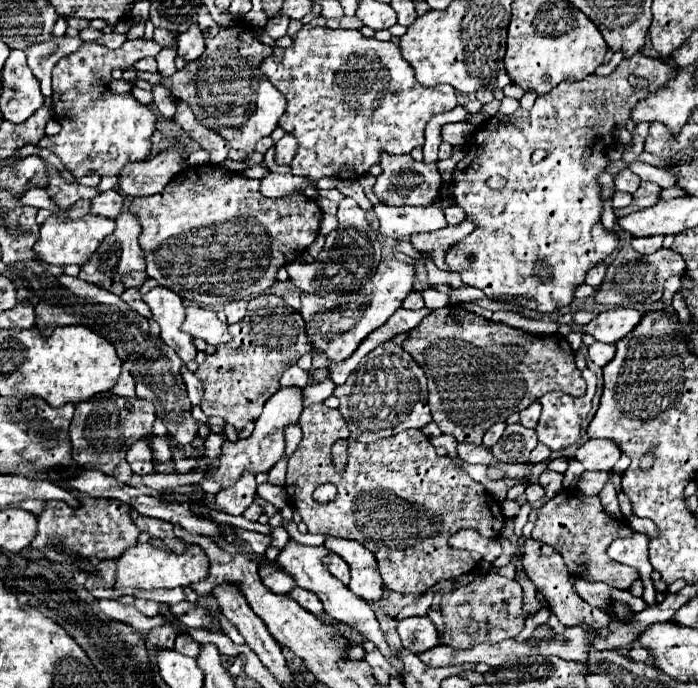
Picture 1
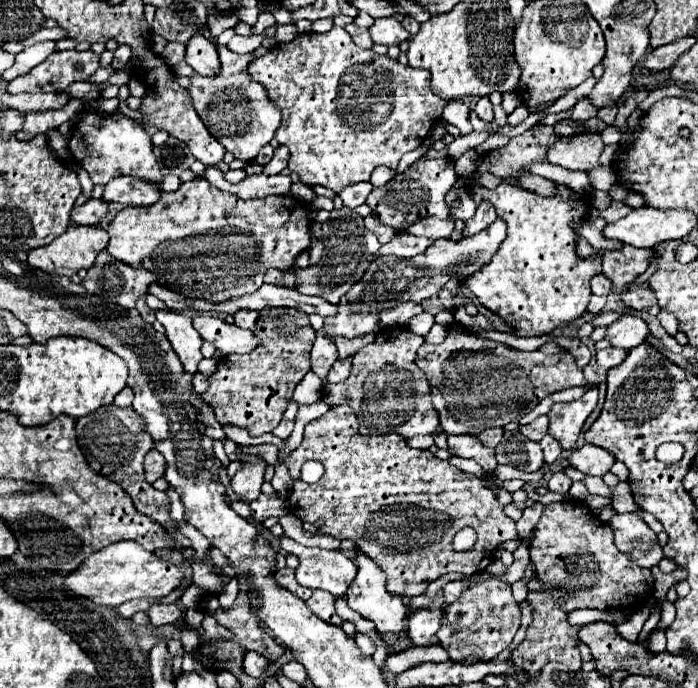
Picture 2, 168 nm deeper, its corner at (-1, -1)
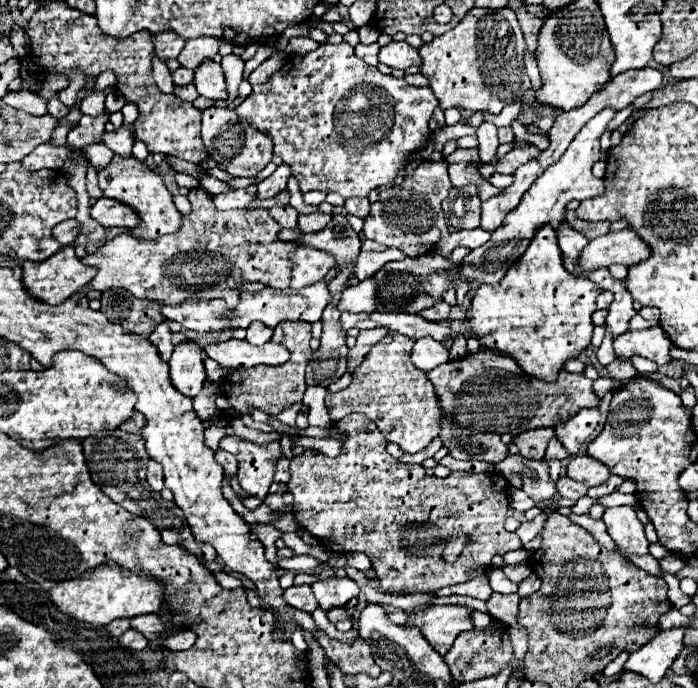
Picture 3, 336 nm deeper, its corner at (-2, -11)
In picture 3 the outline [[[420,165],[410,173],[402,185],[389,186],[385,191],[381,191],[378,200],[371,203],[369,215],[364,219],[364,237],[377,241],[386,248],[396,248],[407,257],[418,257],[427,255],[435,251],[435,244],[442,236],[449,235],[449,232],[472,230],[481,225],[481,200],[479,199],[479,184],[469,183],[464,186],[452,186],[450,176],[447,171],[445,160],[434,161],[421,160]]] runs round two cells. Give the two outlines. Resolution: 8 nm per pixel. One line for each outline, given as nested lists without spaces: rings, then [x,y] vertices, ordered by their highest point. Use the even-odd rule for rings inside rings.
[[[421,160],[419,164],[416,165],[412,173],[405,177],[401,183],[402,185],[389,186],[388,189],[379,193],[378,200],[375,203],[371,203],[371,210],[364,219],[363,227],[366,239],[386,245],[386,248],[396,248],[411,258],[427,255],[427,253],[435,251],[435,244],[439,242],[439,239],[442,236],[449,235],[447,221],[442,209],[442,203],[452,189],[452,183],[447,171],[447,165],[449,164],[445,160],[436,161],[436,163],[431,160]]]
[[[479,184],[452,186],[442,203],[449,232],[472,230],[481,225]]]

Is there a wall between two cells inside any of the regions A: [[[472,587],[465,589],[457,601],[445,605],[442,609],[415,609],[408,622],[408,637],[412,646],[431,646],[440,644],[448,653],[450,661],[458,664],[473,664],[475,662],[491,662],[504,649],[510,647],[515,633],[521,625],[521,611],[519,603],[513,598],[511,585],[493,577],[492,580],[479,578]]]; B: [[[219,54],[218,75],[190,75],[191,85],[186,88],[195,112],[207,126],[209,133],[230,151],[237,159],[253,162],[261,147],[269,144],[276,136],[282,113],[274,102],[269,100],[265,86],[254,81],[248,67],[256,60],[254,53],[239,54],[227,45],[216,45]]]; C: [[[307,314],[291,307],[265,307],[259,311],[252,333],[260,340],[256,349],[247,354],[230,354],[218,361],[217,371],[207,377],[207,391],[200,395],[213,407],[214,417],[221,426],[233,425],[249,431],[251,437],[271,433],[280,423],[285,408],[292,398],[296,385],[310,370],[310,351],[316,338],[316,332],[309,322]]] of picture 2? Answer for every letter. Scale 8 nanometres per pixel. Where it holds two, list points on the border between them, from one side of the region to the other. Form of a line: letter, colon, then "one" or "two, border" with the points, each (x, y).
A: two, border (442, 608), (441, 622), (436, 631), (438, 643)
B: one
C: one

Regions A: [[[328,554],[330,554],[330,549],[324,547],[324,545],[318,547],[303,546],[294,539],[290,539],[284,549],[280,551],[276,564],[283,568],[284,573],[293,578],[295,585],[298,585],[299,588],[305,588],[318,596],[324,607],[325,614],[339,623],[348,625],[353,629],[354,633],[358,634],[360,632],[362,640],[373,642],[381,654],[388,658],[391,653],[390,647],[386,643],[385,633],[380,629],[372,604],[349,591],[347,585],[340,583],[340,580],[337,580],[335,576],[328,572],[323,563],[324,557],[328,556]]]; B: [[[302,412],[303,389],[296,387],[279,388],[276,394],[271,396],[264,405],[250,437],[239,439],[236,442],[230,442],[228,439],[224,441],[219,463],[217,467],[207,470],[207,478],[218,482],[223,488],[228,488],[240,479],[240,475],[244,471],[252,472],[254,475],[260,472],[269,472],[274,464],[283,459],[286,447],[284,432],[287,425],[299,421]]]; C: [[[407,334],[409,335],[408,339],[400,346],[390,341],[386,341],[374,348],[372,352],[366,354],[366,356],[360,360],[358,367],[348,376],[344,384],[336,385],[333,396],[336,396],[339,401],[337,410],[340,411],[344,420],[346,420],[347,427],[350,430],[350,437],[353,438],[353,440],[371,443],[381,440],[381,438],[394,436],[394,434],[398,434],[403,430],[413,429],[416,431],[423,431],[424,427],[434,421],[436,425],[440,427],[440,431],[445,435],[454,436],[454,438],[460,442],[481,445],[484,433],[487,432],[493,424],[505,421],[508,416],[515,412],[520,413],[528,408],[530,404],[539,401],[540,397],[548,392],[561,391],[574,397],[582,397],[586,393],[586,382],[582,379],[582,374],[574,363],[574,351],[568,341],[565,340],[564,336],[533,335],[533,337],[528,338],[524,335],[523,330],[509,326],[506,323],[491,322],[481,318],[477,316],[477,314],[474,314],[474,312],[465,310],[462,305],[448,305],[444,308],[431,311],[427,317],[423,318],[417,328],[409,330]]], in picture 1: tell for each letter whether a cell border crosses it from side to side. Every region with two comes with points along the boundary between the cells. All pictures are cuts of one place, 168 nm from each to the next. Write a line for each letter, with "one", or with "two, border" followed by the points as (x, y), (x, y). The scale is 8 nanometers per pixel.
A: one
B: one
C: two, border (401, 345), (425, 374), (427, 405), (433, 420)

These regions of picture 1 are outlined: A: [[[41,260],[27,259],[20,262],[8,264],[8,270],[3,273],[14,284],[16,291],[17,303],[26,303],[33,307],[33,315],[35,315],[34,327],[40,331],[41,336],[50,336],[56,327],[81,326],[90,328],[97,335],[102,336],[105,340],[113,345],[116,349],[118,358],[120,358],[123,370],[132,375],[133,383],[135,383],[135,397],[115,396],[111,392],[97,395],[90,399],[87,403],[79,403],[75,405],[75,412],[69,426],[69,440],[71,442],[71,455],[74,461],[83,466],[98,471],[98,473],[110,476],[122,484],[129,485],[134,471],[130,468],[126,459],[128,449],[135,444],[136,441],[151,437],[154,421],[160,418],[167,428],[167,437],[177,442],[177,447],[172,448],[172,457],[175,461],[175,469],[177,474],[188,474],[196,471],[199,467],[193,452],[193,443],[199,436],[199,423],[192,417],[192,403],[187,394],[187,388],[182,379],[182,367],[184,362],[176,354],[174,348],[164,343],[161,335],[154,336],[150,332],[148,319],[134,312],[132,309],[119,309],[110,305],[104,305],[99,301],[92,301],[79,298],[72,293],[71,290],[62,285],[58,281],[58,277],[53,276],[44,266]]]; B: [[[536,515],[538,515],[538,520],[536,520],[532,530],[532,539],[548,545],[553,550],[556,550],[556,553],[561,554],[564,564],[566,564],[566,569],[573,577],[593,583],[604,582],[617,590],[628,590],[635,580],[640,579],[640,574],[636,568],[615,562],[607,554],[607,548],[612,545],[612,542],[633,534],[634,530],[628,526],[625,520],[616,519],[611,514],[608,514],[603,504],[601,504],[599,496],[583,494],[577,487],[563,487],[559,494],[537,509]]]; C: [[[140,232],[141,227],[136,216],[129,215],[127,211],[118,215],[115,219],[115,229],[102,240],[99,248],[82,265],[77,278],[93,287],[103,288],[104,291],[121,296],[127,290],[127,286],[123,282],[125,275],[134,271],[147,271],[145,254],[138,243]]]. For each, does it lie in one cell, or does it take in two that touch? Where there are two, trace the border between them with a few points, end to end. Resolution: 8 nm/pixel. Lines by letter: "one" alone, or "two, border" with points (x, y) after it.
A: two, border (135, 397), (137, 396), (150, 402), (156, 417)
B: one
C: one

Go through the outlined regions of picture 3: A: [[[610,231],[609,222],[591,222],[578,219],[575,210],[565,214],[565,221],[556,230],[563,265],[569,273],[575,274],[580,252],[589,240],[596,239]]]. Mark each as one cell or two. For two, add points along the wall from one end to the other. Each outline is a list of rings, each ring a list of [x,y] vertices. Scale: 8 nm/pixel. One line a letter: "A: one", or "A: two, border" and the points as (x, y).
A: two, border (565, 221), (577, 230), (588, 240)

